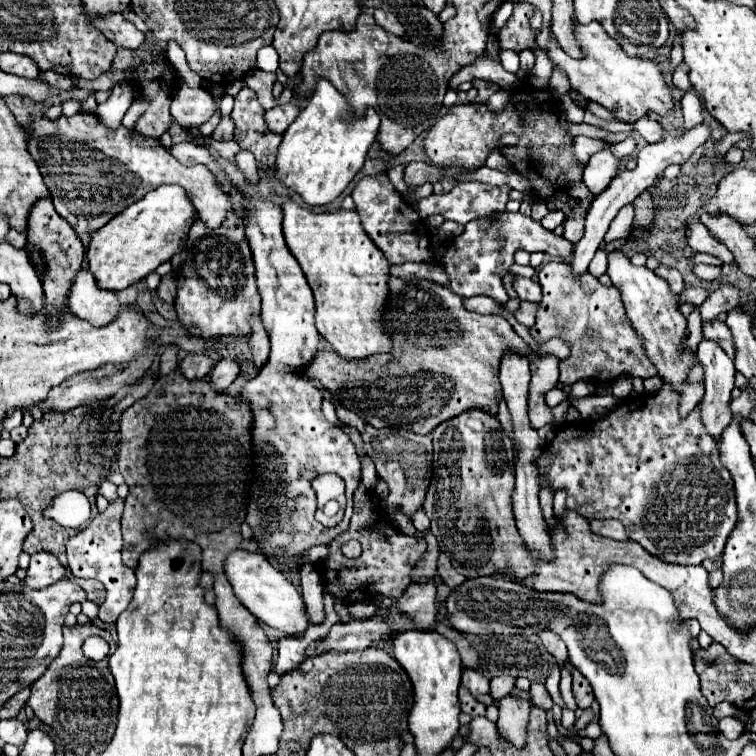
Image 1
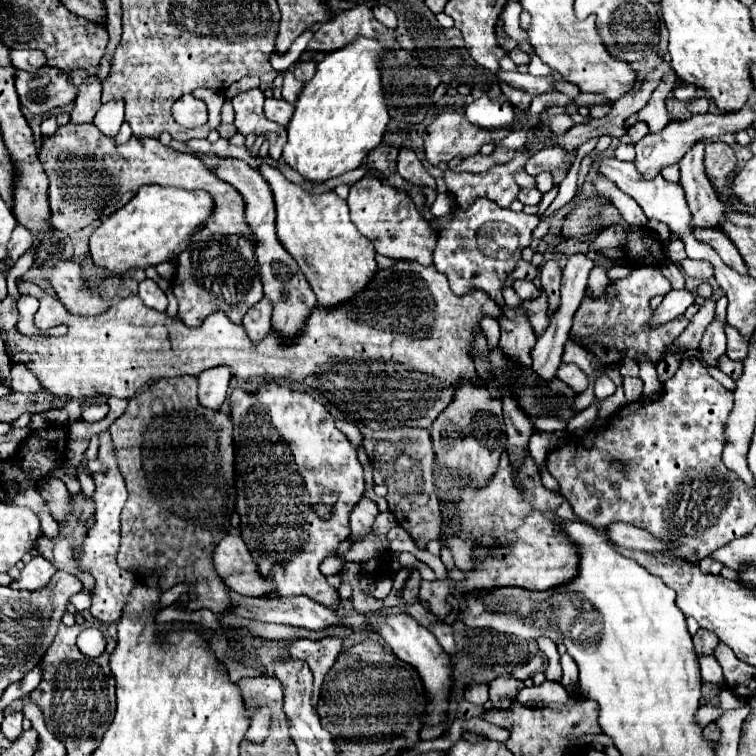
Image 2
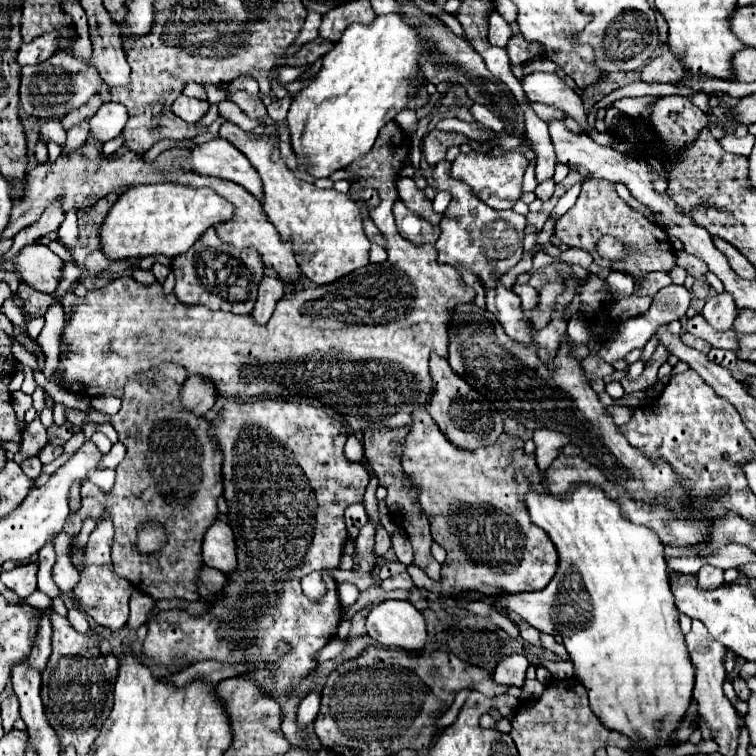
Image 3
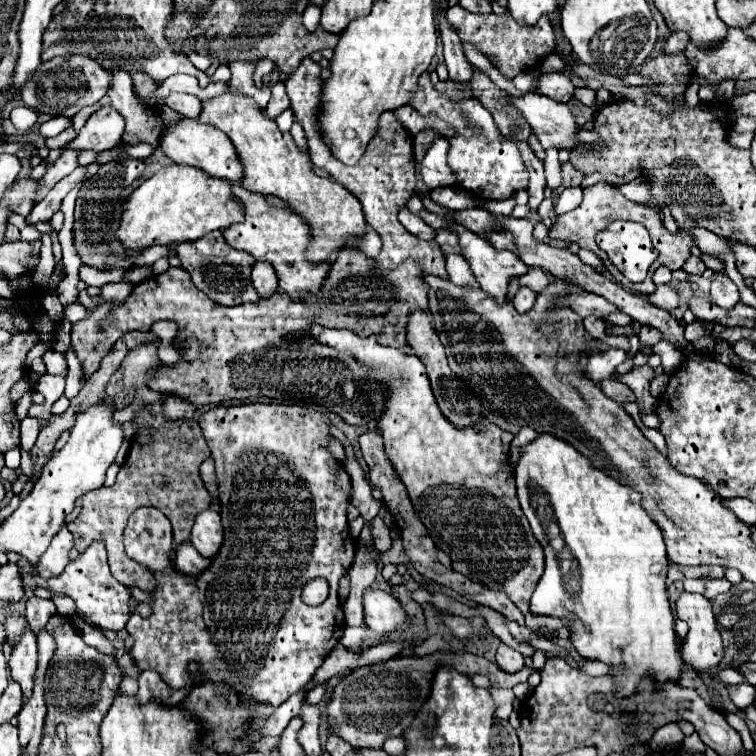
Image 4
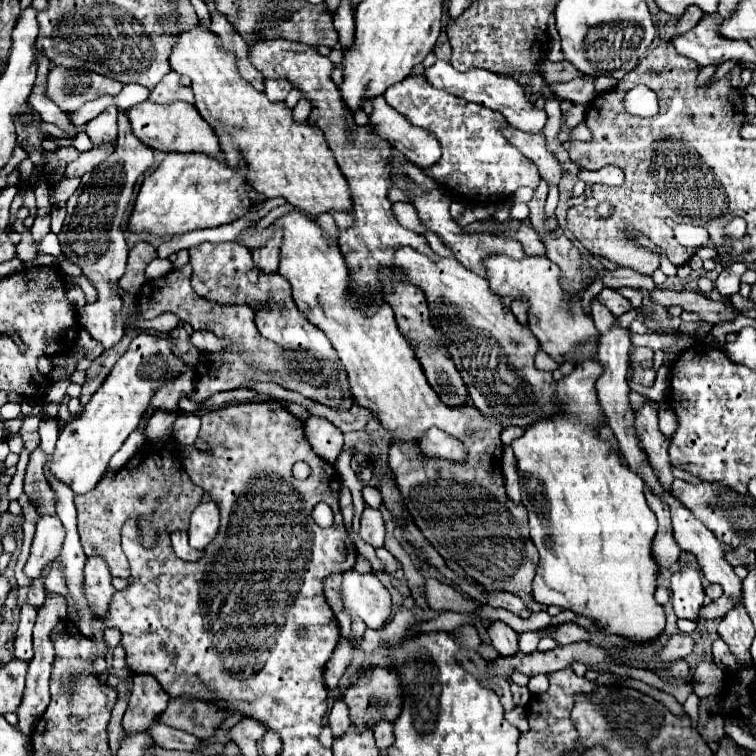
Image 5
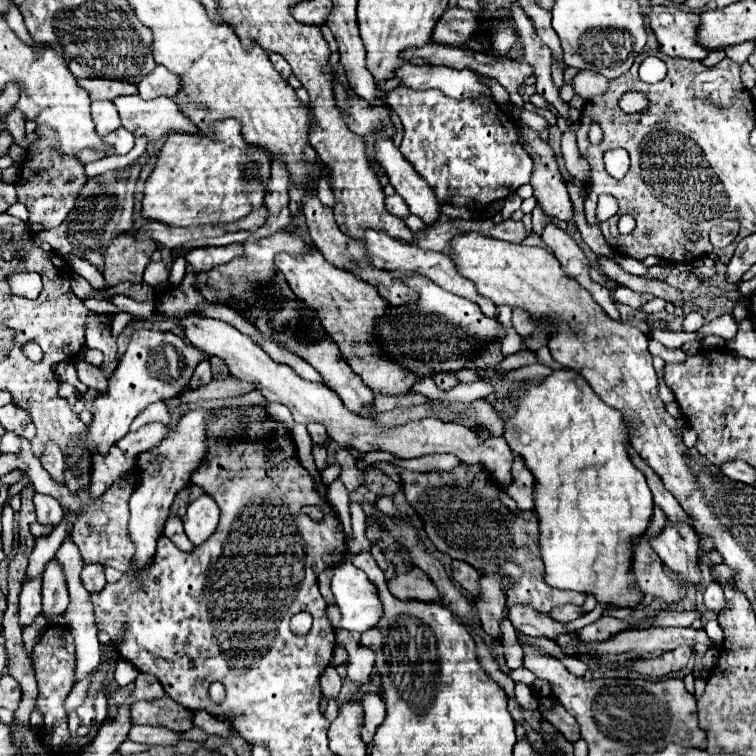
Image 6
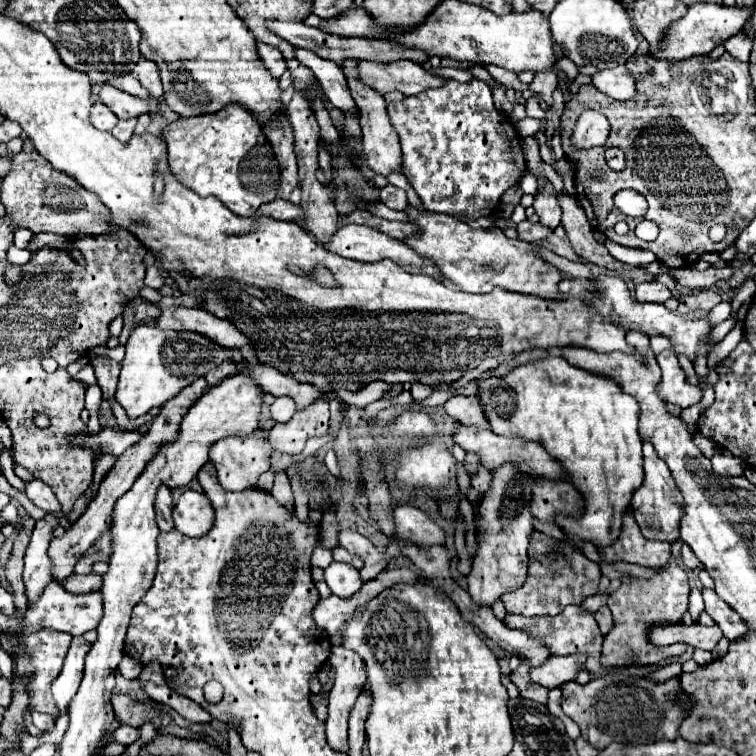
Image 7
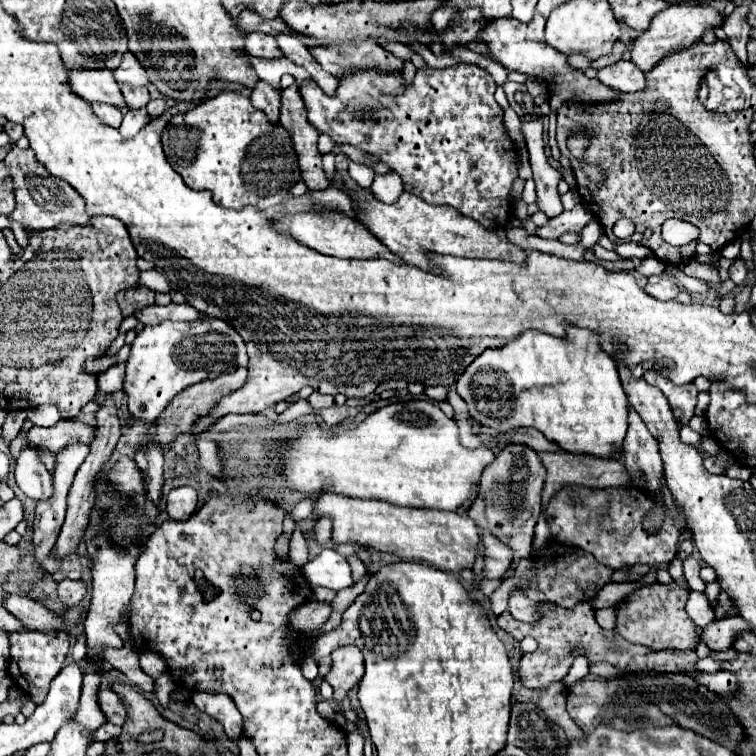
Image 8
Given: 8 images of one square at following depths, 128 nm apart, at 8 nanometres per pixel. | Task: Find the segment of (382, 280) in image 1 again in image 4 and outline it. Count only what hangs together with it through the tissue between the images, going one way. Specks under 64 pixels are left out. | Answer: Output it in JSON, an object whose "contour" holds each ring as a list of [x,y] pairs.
{"contour":[[[226,88],[224,94],[202,102],[198,120],[216,126],[232,140],[244,168],[244,176],[240,180],[242,188],[260,192],[264,196],[282,198],[290,208],[296,208],[296,212],[300,212],[312,224],[314,240],[312,248],[308,248],[310,260],[334,260],[332,254],[338,248],[352,246],[348,236],[360,236],[366,232],[362,206],[356,196],[350,194],[342,184],[336,184],[336,180],[318,176],[312,170],[310,152],[300,150],[290,132],[282,132],[276,120],[268,118],[250,96]]]}

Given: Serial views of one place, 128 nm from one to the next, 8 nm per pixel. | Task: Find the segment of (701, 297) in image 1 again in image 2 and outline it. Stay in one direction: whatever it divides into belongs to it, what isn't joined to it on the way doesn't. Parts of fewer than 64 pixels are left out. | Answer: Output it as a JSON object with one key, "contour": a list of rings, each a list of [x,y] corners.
{"contour":[[[682,288],[682,290],[670,290],[664,296],[662,304],[654,310],[654,314],[652,314],[652,318],[650,318],[648,324],[650,326],[660,326],[660,324],[666,324],[670,320],[676,320],[676,318],[684,316],[686,308],[692,302],[694,302],[694,294],[688,292],[686,288]]]}

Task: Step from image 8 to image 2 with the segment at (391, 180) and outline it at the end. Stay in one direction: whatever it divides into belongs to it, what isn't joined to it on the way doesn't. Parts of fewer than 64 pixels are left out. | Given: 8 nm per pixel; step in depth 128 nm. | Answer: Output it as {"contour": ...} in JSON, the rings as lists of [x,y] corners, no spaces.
{"contour":[[[364,176],[350,186],[348,194],[350,216],[356,228],[374,244],[376,252],[394,260],[418,260],[420,264],[432,264],[432,248],[438,234],[430,228],[430,222],[422,218],[414,202],[400,190],[372,176]]]}

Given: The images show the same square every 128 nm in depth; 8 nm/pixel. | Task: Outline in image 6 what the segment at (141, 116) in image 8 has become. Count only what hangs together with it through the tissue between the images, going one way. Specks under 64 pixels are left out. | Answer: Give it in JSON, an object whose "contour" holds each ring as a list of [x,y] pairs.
{"contour":[[[120,126],[112,134],[104,136],[104,142],[112,144],[116,154],[128,154],[132,150],[132,146],[134,146],[134,136],[132,136],[132,132],[128,132],[126,128]]]}

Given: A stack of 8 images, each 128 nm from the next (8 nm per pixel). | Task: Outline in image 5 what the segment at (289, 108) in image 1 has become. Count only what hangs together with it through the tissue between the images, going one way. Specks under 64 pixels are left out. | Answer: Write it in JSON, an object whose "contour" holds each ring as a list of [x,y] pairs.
{"contour":[[[264,78],[264,86],[266,86],[266,94],[270,96],[270,100],[286,100],[292,84],[290,80],[282,80],[282,78]]]}

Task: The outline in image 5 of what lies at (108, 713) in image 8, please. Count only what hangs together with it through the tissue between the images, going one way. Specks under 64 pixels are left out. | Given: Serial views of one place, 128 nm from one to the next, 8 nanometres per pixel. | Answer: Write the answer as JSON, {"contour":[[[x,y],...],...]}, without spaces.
{"contour":[[[172,698],[168,708],[158,716],[158,722],[194,734],[200,740],[210,738],[222,720],[224,710],[220,710],[216,704],[204,704],[188,698]]]}

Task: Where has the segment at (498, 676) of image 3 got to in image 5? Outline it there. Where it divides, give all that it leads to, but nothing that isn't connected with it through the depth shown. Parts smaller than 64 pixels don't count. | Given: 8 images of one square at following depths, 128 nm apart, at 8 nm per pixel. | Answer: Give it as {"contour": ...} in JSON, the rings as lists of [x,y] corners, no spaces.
{"contour":[[[494,620],[488,626],[488,636],[500,656],[512,656],[518,652],[518,634],[508,624]]]}

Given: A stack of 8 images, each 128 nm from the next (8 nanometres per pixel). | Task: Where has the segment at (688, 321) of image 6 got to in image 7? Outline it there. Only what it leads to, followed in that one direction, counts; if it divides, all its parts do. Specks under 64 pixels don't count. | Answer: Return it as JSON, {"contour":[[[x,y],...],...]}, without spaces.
{"contour":[[[720,302],[718,306],[714,306],[714,308],[708,312],[708,318],[710,318],[712,324],[724,322],[728,316],[730,316],[730,302]]]}

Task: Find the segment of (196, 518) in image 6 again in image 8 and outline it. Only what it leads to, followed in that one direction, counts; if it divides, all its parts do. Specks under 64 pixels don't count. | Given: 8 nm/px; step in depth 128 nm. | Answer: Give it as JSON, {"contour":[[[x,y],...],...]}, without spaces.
{"contour":[[[180,486],[170,490],[166,496],[166,512],[172,520],[188,520],[196,512],[196,490],[190,486]]]}

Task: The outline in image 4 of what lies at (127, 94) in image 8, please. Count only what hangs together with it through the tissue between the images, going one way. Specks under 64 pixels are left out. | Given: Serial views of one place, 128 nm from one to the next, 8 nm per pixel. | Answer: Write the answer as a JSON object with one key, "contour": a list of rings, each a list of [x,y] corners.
{"contour":[[[56,56],[42,62],[42,66],[32,74],[32,80],[24,86],[22,102],[42,114],[74,116],[80,108],[96,104],[106,94],[110,82],[110,74],[104,72],[94,60],[88,60],[88,56]]]}

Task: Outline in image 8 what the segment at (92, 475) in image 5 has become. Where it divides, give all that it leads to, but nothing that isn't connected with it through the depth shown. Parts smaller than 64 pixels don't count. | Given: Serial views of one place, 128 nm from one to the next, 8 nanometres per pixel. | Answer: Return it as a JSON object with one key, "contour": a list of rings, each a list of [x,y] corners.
{"contour":[[[202,316],[192,322],[162,322],[146,326],[132,342],[132,352],[126,364],[124,392],[128,394],[128,410],[134,418],[156,420],[168,402],[184,388],[218,376],[232,366],[246,366],[246,344],[228,322],[212,316]]]}

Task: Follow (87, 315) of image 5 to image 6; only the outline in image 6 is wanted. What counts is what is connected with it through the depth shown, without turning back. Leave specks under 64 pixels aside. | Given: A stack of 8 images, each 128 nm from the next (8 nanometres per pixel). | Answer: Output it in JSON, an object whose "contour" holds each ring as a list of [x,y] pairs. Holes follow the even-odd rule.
{"contour":[[[132,164],[132,180],[126,182],[116,180],[114,172],[88,178],[88,184],[84,186],[84,196],[76,200],[76,212],[72,212],[72,216],[68,216],[68,220],[64,220],[64,224],[56,226],[54,230],[36,232],[34,236],[48,242],[60,256],[76,254],[100,268],[100,256],[104,254],[104,248],[108,248],[108,240],[112,240],[116,232],[132,230],[132,198],[138,174],[140,168]],[[88,320],[86,328],[86,346],[96,348],[104,354],[104,362],[100,364],[100,370],[106,378],[112,376],[112,372],[118,366],[118,354],[116,354],[116,338],[112,338],[110,328],[106,324],[100,324],[100,320]]]}

